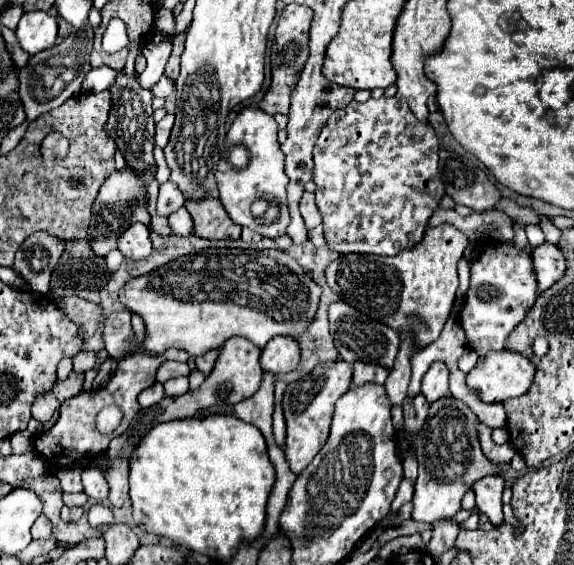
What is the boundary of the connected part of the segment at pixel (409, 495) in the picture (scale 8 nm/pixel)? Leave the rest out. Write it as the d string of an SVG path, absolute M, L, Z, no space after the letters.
M404 478L403 481L401 481L399 491L397 491L397 497L395 497L395 501L393 501L391 511L397 511L405 501L411 501L411 499L413 499L413 481Z

